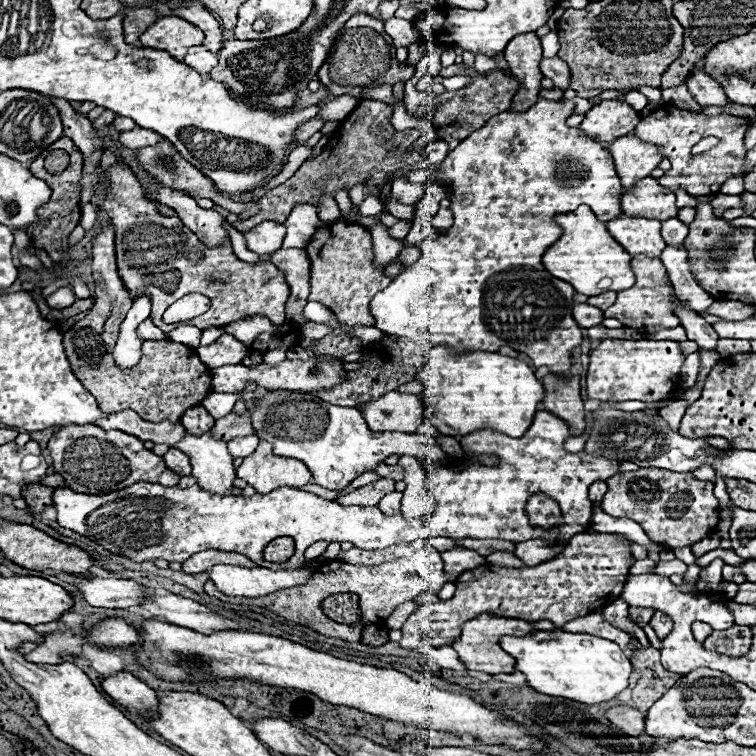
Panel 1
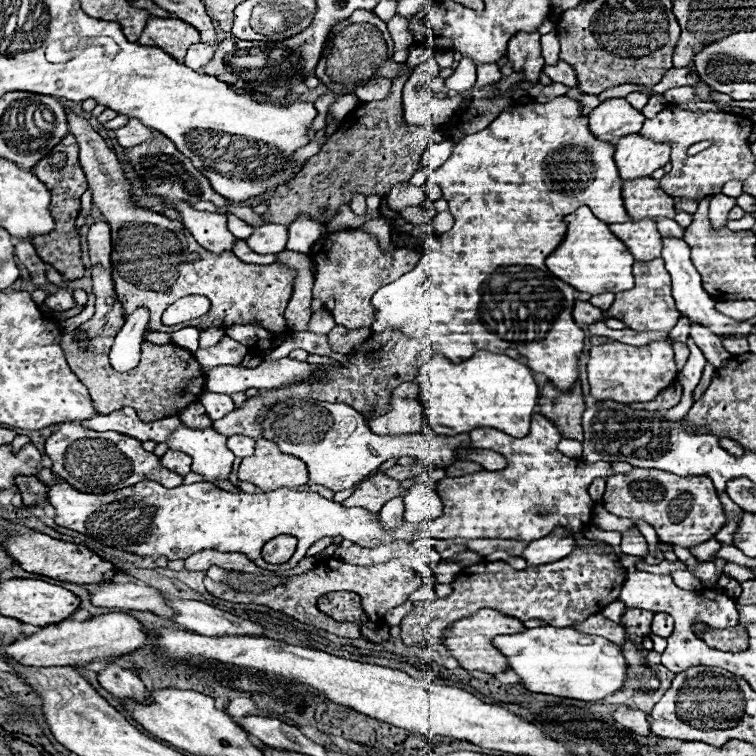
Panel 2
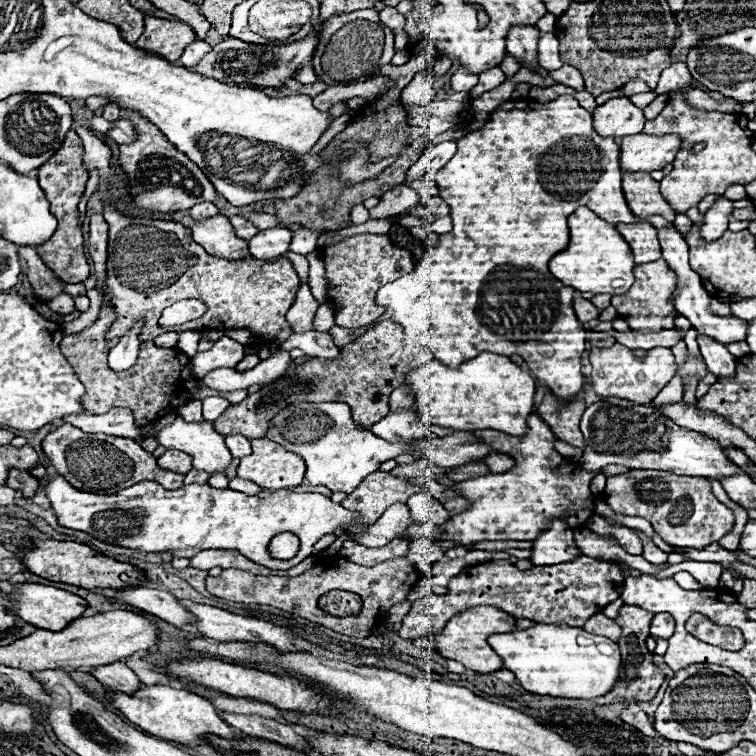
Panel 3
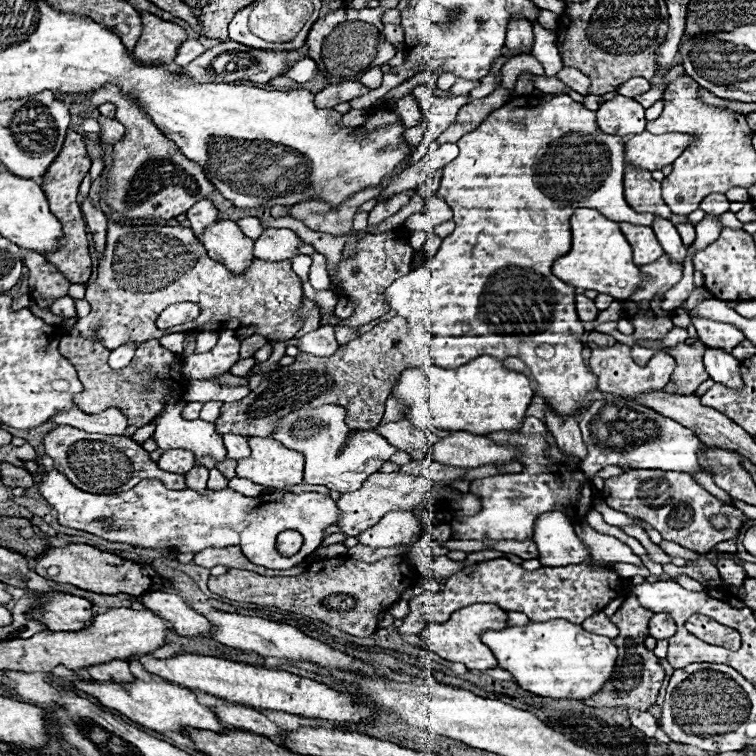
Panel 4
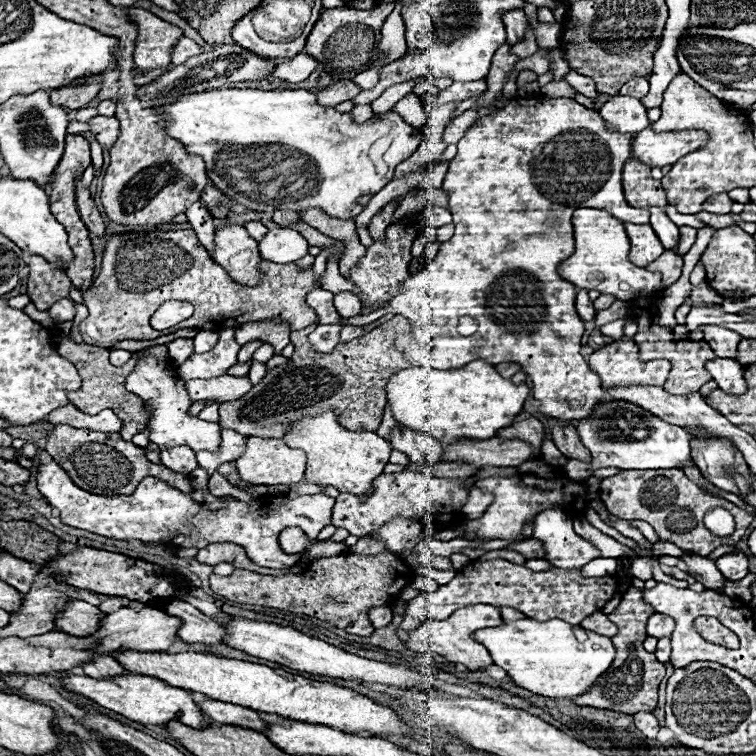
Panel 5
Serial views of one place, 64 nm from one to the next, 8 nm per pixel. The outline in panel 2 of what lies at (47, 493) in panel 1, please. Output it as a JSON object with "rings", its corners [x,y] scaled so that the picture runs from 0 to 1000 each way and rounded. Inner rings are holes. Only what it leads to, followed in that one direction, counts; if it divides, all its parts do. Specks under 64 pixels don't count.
{"rings":[[[21,630],[21,643],[24,643],[24,648],[26,648],[29,661],[32,661],[34,669],[50,667],[48,656],[63,651],[63,643],[56,640],[48,630]]]}

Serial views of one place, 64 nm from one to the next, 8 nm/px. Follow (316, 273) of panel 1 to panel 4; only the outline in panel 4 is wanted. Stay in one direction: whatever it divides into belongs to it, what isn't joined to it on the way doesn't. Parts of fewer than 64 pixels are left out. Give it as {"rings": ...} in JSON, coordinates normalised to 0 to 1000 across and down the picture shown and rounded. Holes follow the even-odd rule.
{"rings":[[[513,304],[505,310],[487,310],[484,315],[476,315],[474,336],[447,347],[447,357],[444,357],[444,368],[450,370],[450,384],[444,389],[468,394],[474,405],[468,415],[458,421],[452,429],[476,434],[489,423],[497,423],[505,415],[511,415],[516,405],[511,405],[508,386],[521,370],[526,370],[526,365],[537,365],[542,360],[542,347],[545,347],[545,328],[540,323],[540,315],[526,310],[524,304]]]}

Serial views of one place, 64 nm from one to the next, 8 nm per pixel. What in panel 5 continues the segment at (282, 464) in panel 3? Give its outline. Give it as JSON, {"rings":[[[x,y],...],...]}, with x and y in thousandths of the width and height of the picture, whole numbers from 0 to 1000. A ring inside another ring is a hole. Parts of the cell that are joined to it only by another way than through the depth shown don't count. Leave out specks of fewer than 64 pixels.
{"rings":[[[328,577],[325,579],[325,595],[323,601],[312,608],[312,619],[320,630],[323,638],[331,640],[381,640],[389,643],[402,635],[402,616],[405,616],[405,601],[399,595],[381,593],[373,579],[341,579],[341,577]]]}

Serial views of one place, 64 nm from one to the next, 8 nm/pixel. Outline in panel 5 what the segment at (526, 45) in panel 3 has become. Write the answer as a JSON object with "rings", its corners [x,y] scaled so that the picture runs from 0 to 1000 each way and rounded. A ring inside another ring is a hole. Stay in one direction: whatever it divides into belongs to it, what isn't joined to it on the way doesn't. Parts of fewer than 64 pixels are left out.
{"rings":[[[683,11],[683,13],[669,16],[667,32],[669,32],[669,45],[672,45],[672,58],[688,56],[690,48],[693,48],[693,42],[696,42],[696,21],[693,21],[693,13]]]}

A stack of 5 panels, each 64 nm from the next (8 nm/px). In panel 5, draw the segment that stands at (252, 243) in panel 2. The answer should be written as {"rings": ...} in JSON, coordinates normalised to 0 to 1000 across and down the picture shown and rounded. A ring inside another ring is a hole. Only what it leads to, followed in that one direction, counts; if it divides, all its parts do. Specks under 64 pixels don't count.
{"rings":[[[362,302],[354,304],[349,317],[344,317],[344,339],[347,344],[357,344],[365,349],[386,349],[402,341],[410,331],[405,315],[386,302]]]}

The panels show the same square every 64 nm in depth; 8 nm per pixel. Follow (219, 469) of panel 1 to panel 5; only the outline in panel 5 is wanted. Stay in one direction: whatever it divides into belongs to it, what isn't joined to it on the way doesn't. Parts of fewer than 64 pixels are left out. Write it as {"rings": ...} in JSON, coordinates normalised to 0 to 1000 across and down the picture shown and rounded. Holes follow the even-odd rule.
{"rings":[[[185,471],[177,492],[167,500],[167,516],[185,524],[193,540],[198,540],[198,550],[196,550],[198,585],[209,587],[212,593],[230,593],[230,590],[246,587],[257,593],[257,598],[288,595],[294,585],[291,563],[249,548],[249,540],[254,537],[251,521],[246,516],[243,503],[235,500],[235,492],[233,487],[225,484],[225,479],[209,479],[206,471]]]}

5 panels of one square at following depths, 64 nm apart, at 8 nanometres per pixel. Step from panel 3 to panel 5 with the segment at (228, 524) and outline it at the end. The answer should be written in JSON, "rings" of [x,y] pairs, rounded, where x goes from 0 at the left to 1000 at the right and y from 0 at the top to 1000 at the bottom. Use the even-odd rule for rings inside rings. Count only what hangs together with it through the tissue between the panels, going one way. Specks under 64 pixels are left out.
{"rings":[[[63,611],[63,614],[53,614],[50,624],[48,624],[48,638],[50,638],[50,648],[56,651],[56,656],[66,664],[69,672],[79,675],[79,688],[90,696],[106,698],[106,701],[116,701],[124,704],[130,709],[140,709],[140,712],[153,712],[153,714],[185,714],[185,717],[217,717],[217,720],[230,720],[230,722],[241,722],[241,725],[270,725],[275,720],[283,717],[307,717],[307,720],[317,720],[325,725],[328,735],[352,751],[384,751],[389,749],[399,733],[378,733],[373,730],[370,720],[368,720],[368,706],[381,698],[381,696],[394,696],[405,704],[405,709],[410,714],[418,714],[418,706],[437,693],[437,683],[439,683],[439,669],[442,669],[442,659],[434,659],[429,653],[415,653],[415,656],[397,656],[389,661],[381,661],[377,656],[353,656],[349,661],[341,661],[336,667],[323,667],[317,661],[310,659],[294,659],[299,661],[299,672],[288,675],[288,677],[278,677],[272,672],[272,667],[262,667],[254,661],[251,653],[241,653],[238,648],[233,648],[230,643],[220,640],[217,635],[209,635],[201,630],[190,632],[180,646],[180,651],[175,656],[130,656],[130,653],[119,653],[111,651],[108,646],[103,646],[93,630],[79,619],[77,611]]]}

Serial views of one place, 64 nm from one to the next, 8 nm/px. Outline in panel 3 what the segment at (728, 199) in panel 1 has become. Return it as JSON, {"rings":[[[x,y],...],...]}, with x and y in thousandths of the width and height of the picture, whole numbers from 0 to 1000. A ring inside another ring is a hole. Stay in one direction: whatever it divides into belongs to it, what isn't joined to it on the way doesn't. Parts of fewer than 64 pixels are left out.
{"rings":[[[952,262],[942,278],[937,278],[931,283],[931,296],[926,299],[926,312],[929,317],[947,317],[952,310],[960,304],[960,286],[968,278],[968,265],[963,262]]]}

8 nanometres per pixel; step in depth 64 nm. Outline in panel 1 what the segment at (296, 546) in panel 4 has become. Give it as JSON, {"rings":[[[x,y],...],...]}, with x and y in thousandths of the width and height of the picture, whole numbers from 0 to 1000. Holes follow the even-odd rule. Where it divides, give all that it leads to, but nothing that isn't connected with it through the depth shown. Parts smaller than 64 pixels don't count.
{"rings":[[[381,709],[365,712],[349,725],[349,741],[354,743],[373,743],[381,741],[386,733],[389,733],[389,714]]]}

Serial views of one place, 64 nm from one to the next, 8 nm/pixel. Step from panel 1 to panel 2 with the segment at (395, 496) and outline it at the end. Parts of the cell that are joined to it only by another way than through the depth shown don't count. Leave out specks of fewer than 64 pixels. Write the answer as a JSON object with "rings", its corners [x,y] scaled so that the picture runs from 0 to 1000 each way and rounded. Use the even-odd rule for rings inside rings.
{"rings":[[[519,659],[519,661],[513,661],[505,669],[503,690],[505,690],[505,698],[511,698],[511,701],[526,698],[526,693],[534,690],[534,667],[532,667],[532,659]]]}

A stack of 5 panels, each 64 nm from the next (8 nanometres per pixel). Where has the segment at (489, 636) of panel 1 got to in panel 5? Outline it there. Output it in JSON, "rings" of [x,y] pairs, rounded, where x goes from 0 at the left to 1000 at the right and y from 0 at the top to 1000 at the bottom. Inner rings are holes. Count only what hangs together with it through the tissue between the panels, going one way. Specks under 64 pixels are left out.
{"rings":[[[646,799],[622,800],[606,804],[606,810],[601,810],[595,817],[590,817],[585,823],[579,823],[579,820],[563,820],[563,825],[558,825],[553,833],[540,836],[540,847],[534,847],[532,852],[537,857],[542,857],[542,860],[550,860],[550,862],[558,862],[558,865],[577,862],[577,865],[593,870],[595,876],[614,878],[622,886],[635,886],[635,884],[648,881],[651,870],[643,862],[643,857],[638,857],[638,852],[632,852],[632,849],[624,847],[624,839],[630,833],[635,833],[635,831],[648,831],[648,828],[659,828],[659,825],[664,825],[659,803]]]}

